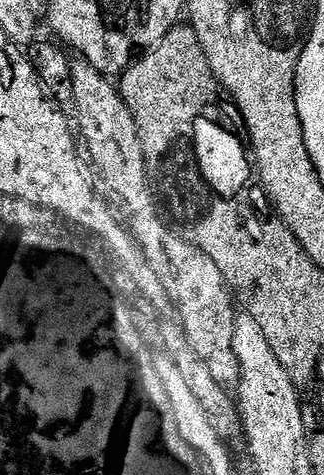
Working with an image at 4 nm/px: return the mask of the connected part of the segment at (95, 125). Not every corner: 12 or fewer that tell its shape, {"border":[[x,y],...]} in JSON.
{"border":[[72,63],[95,186],[143,249],[189,345],[238,381],[237,309],[213,258],[159,221],[120,89]]}

